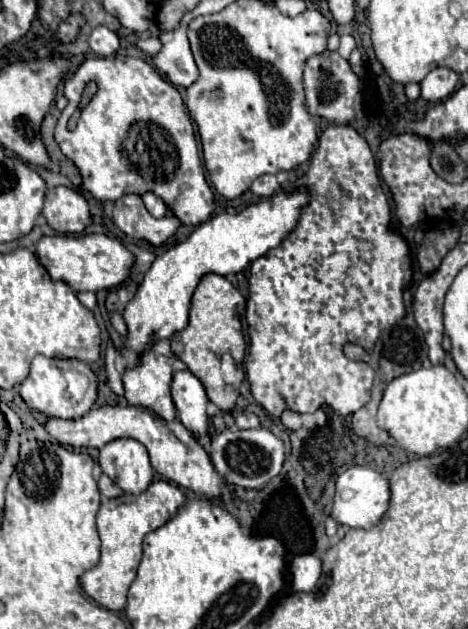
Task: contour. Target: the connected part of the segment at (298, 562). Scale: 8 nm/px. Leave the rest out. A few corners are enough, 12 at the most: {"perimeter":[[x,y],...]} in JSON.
{"perimeter":[[313,554],[291,560],[293,590],[309,592],[321,576]]}

